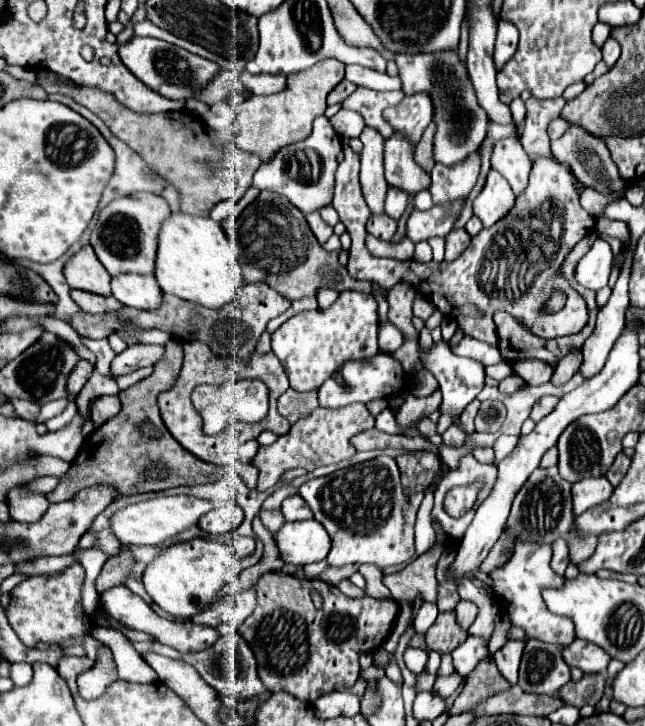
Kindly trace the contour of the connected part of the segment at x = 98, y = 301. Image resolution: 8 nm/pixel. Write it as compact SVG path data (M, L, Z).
M70 290L70 296L78 304L78 308L88 314L108 314L122 308L122 304L112 296L98 296L84 290Z

